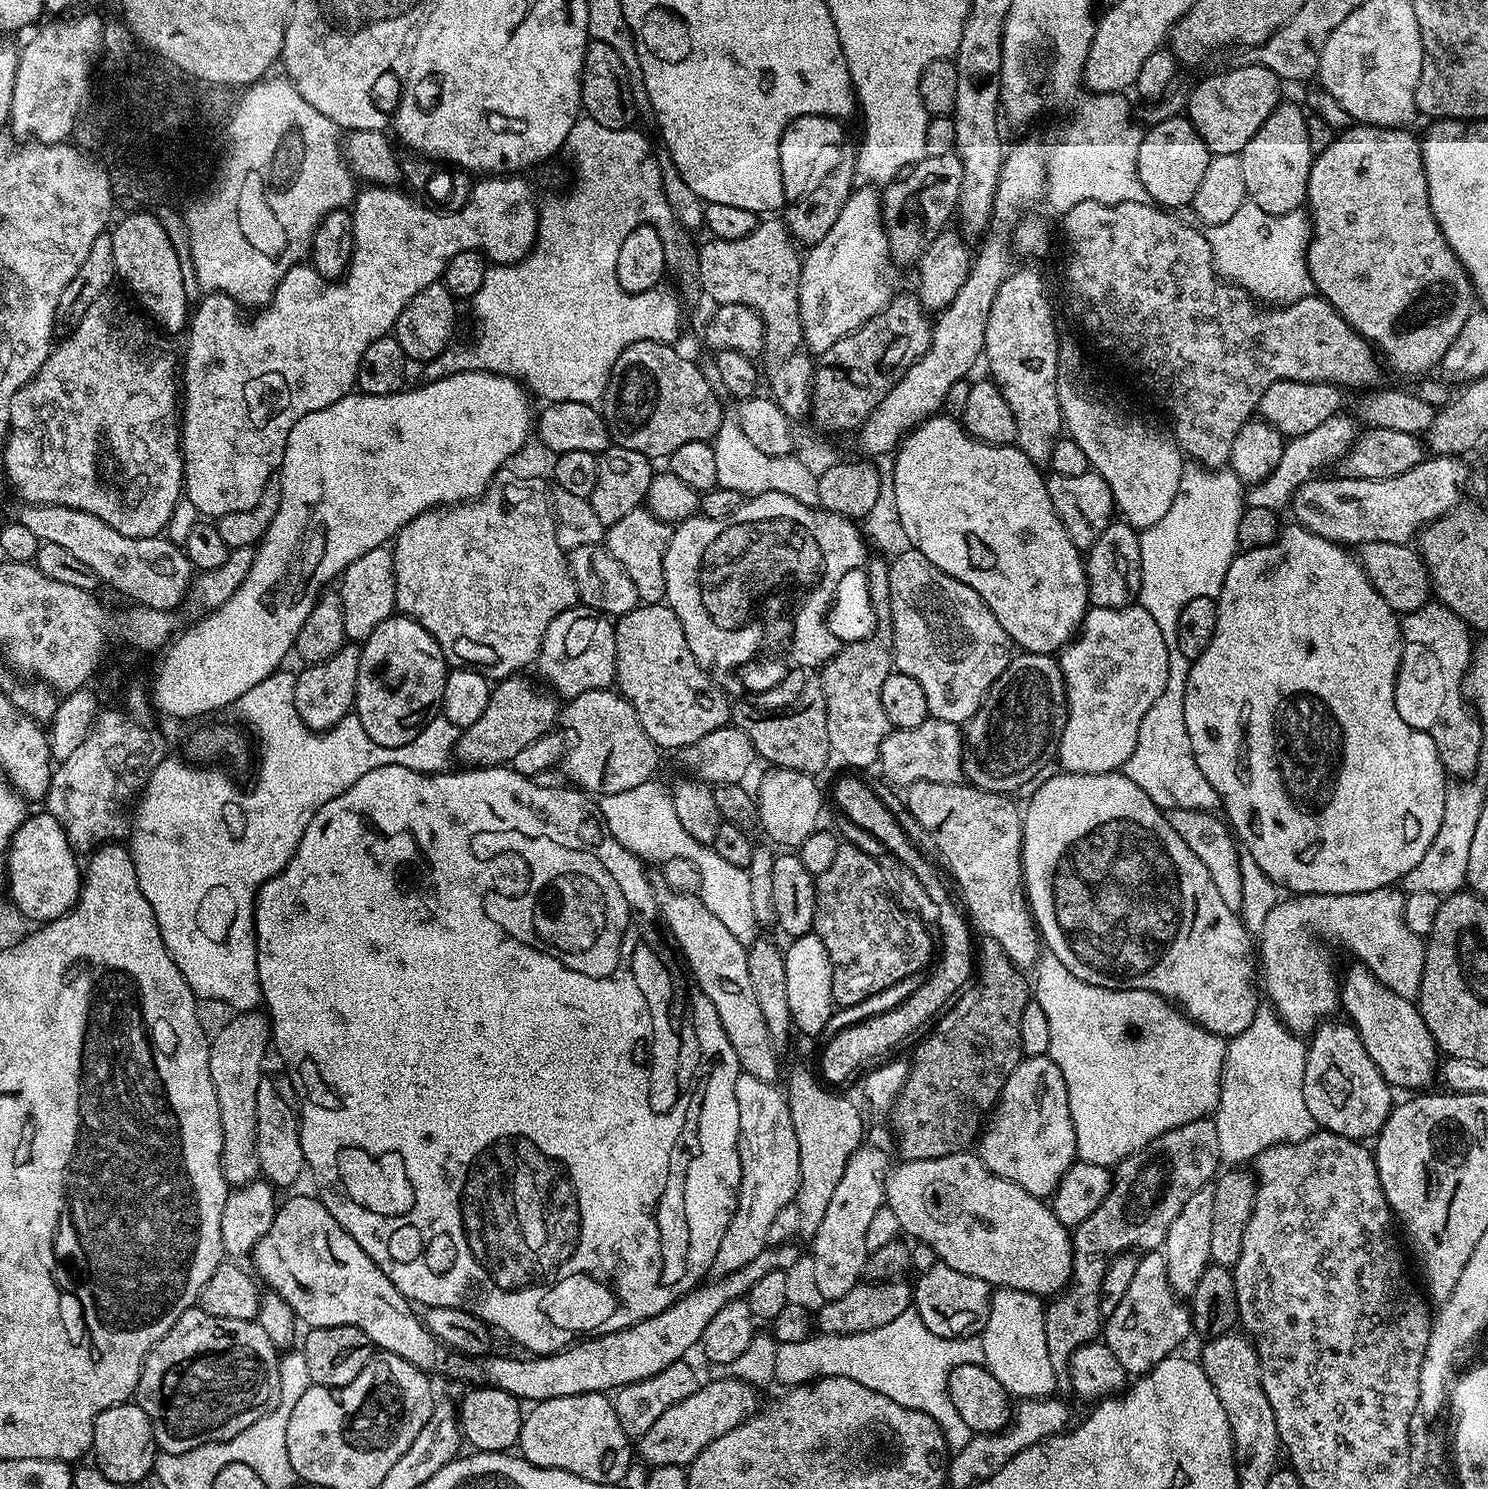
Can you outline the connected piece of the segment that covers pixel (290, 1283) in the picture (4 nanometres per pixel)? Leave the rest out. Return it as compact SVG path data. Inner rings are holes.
M315 1195L292 1196L285 1204L283 1201L277 1207L274 1222L270 1230L266 1230L266 1234L254 1246L250 1253L250 1261L252 1260L251 1267L255 1275L261 1281L264 1279L268 1283L267 1287L278 1293L292 1307L297 1321L304 1323L305 1320L308 1328L355 1326L358 1330L362 1330L362 1334L366 1334L366 1338L370 1338L370 1342L377 1349L393 1352L398 1358L410 1362L415 1368L421 1368L426 1373L435 1374L439 1368L444 1368L448 1364L448 1372L456 1380L469 1380L469 1385L472 1386L488 1385L501 1388L521 1402L539 1402L583 1392L608 1394L617 1388L625 1388L627 1384L642 1382L666 1370L666 1366L685 1359L689 1355L687 1352L699 1345L706 1326L710 1326L710 1318L714 1318L714 1314L718 1314L722 1306L726 1306L731 1300L747 1297L750 1286L754 1286L754 1282L759 1282L764 1275L792 1270L800 1260L800 1252L795 1248L796 1246L795 1243L789 1242L761 1247L758 1258L750 1258L746 1266L725 1276L701 1283L675 1300L666 1310L637 1324L631 1324L628 1328L607 1332L605 1336L593 1335L591 1338L581 1339L558 1352L524 1358L528 1360L511 1360L508 1356L493 1355L483 1362L459 1354L450 1355L449 1349L428 1333L418 1312L415 1312L417 1309L398 1290L398 1286L394 1286L394 1282L390 1282L390 1278L386 1278L386 1274L378 1270L370 1254L366 1254L362 1246L358 1246L358 1242L354 1242L354 1238L350 1238L350 1234L346 1234L342 1226L338 1226L334 1214L330 1214L330 1210L326 1210L324 1203Z

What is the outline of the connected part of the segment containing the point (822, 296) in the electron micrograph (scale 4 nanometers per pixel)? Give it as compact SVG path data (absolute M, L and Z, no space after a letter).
M872 186L857 187L850 194L846 206L842 206L842 214L838 214L838 222L834 222L834 227L830 229L830 234L826 234L826 238L822 238L818 243L811 245L807 249L806 255L803 257L800 265L800 321L802 322L807 351L812 354L822 354L826 350L830 350L830 346L834 346L834 342L846 338L851 332L858 330L870 318L877 316L892 301L892 297L897 291L895 266L897 267L893 260L892 246L888 239L888 232L884 229L881 193Z

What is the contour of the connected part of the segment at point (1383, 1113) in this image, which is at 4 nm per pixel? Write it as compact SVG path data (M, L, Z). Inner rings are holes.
M1324 1022L1311 1033L1307 1041L1308 1061L1304 1075L1306 1110L1325 1132L1333 1132L1361 1142L1380 1135L1386 1118L1394 1107L1393 1089L1374 1066L1374 1058L1366 1054L1362 1038L1351 1023Z

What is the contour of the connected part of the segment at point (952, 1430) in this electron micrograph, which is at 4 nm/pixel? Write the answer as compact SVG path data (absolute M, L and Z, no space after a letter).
M909 1310L898 1314L894 1322L878 1326L878 1330L845 1336L816 1334L802 1342L777 1344L776 1350L776 1384L807 1384L822 1376L854 1378L854 1382L878 1394L886 1394L886 1398L890 1398L890 1402L898 1402L898 1406L928 1414L942 1430L949 1453L962 1450L973 1438L970 1426L962 1422L962 1414L954 1410L954 1402L948 1393L948 1379L958 1366L984 1364L984 1347L980 1336L951 1340L930 1334L930 1330L926 1330L926 1322L922 1322L915 1310Z

